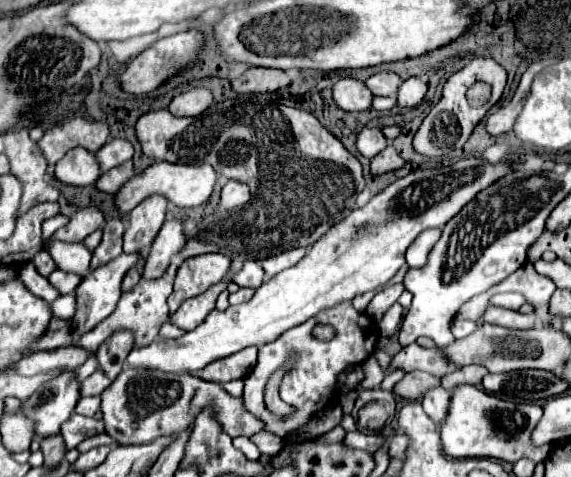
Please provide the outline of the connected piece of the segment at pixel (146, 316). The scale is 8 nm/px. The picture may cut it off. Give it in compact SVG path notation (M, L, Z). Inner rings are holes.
M164 277L152 279L152 281L140 279L136 287L132 287L130 291L124 291L122 293L116 311L108 319L100 321L94 329L90 329L82 337L78 337L74 341L74 345L86 349L88 353L94 353L114 331L122 331L122 329L133 332L137 347L150 344L158 337L160 325L168 321L168 305L166 305L166 299L168 299L170 293L172 293L172 283L166 281Z

